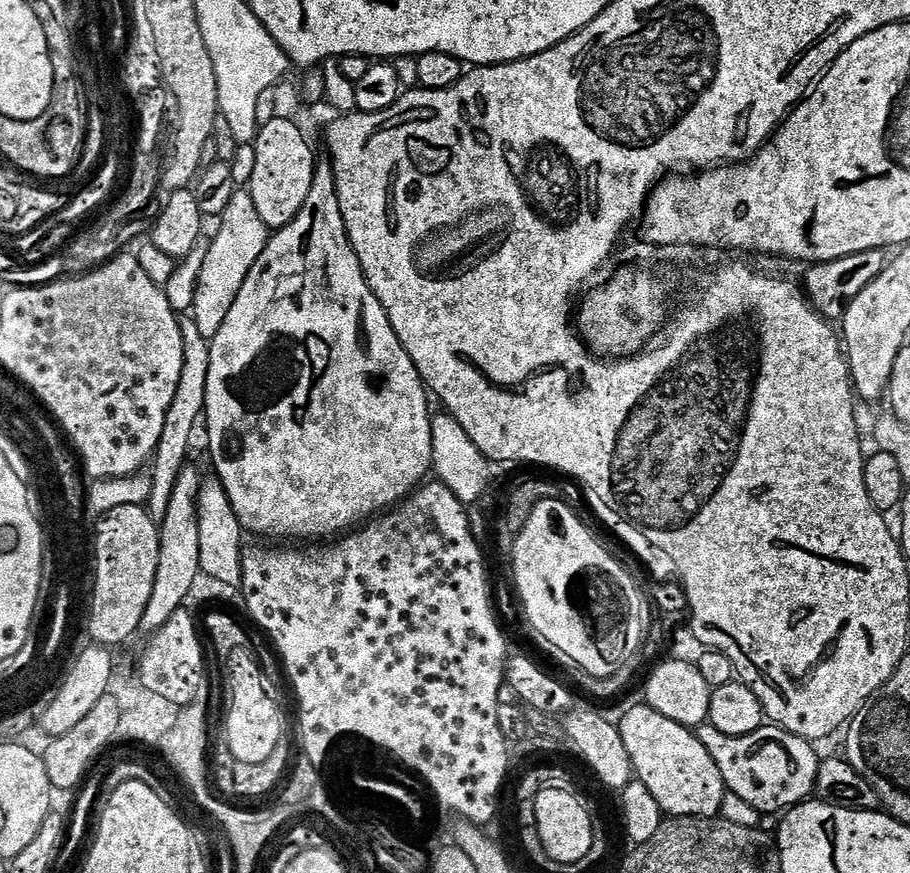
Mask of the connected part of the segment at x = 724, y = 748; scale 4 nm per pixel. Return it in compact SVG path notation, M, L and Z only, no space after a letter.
M707 722L695 729L695 734L710 750L710 758L718 766L729 793L756 808L761 814L783 813L804 803L816 791L816 779L821 757L816 756L813 741L790 734L785 728L765 726L745 736L727 736Z

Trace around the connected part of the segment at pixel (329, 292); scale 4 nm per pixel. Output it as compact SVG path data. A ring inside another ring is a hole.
M324 158L317 163L314 182L310 182L310 194L306 194L302 210L298 210L296 217L269 239L268 245L254 262L246 282L242 282L242 290L238 290L238 298L234 298L234 306L230 306L222 322L222 330L218 330L216 337L210 341L209 354L209 377L206 381L203 413L206 422L208 420L208 452L216 467L215 479L226 490L230 506L234 506L234 514L245 533L253 532L256 536L293 536L296 540L308 540L304 542L315 541L312 540L315 536L332 538L399 505L425 483L424 475L433 471L432 416L428 412L430 396L410 354L406 354L398 334L394 334L394 326L390 326L386 310L364 277L358 254L354 254L346 222L342 218L342 206L338 202L331 159Z

